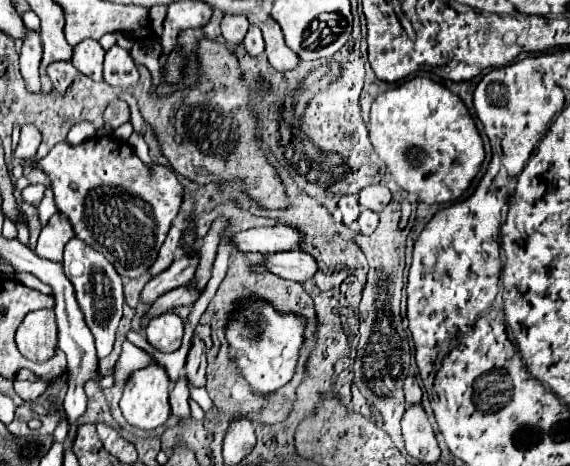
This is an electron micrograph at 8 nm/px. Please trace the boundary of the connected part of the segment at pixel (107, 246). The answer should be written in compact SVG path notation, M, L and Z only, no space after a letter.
M94 136L78 146L60 142L44 160L38 162L38 166L50 176L56 206L70 218L72 228L80 240L84 240L92 248L98 248L98 252L102 252L112 262L116 272L124 278L136 278L148 272L182 204L184 190L172 168L158 164L154 164L152 170L146 168L144 162L134 154L132 146L126 140L118 140L116 136Z

